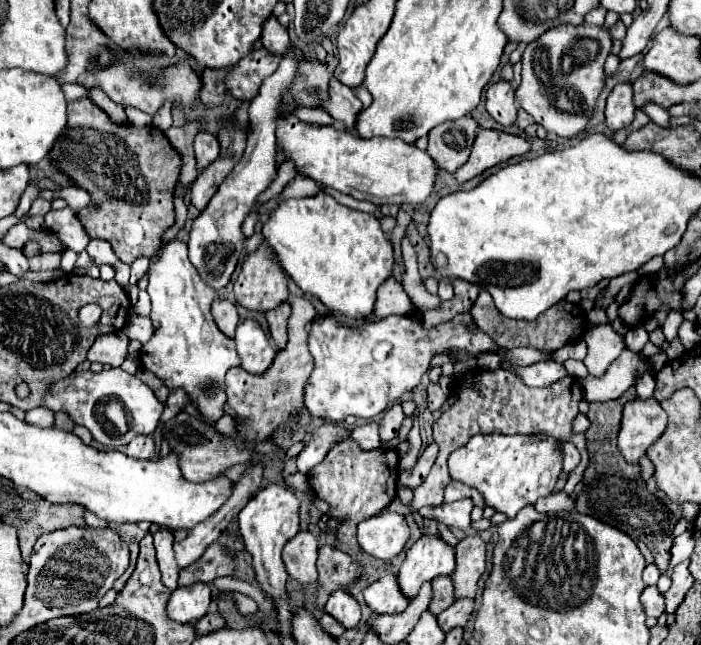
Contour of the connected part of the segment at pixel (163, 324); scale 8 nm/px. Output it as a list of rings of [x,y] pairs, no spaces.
[[[180,237],[162,241],[160,249],[152,257],[148,269],[148,295],[152,299],[150,319],[158,323],[158,329],[142,347],[140,361],[144,369],[156,373],[168,389],[182,387],[190,395],[192,403],[202,411],[204,421],[214,425],[214,421],[224,413],[224,375],[230,367],[240,365],[240,359],[234,339],[226,337],[210,315],[214,291],[200,279],[196,267],[192,267],[188,245]]]

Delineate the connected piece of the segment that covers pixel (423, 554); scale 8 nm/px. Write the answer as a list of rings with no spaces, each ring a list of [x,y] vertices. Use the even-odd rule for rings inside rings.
[[[424,533],[406,553],[406,561],[398,571],[400,589],[410,599],[416,597],[420,585],[438,575],[450,575],[456,567],[454,547],[440,535]]]

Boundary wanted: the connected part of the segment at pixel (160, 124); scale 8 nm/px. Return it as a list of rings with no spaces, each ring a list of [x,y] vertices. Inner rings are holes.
[[[164,103],[162,109],[154,115],[154,125],[160,129],[160,131],[166,131],[170,125],[172,125],[172,113],[170,113],[170,105]]]

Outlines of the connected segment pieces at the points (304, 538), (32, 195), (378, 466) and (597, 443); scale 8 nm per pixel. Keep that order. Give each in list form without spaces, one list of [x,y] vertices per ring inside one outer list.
[[[298,531],[294,535],[284,551],[282,561],[286,565],[286,571],[290,577],[298,579],[302,585],[316,581],[316,555],[318,555],[318,539],[312,531]]]
[[[28,185],[26,187],[26,191],[22,193],[22,197],[20,197],[20,205],[18,205],[18,209],[14,211],[14,215],[18,217],[18,219],[22,219],[26,213],[28,213],[28,209],[32,207],[32,203],[34,203],[34,199],[40,195],[40,191],[34,187],[34,185]]]
[[[346,439],[340,441],[322,463],[318,463],[308,473],[308,483],[312,485],[314,493],[324,499],[330,509],[328,515],[332,519],[342,519],[336,527],[336,539],[352,549],[362,551],[362,547],[356,543],[356,525],[382,509],[386,509],[392,499],[396,497],[396,485],[398,485],[398,451],[396,449],[372,449],[364,451],[358,447],[356,441]]]
[[[630,387],[620,399],[612,401],[596,401],[590,403],[588,419],[592,427],[584,433],[588,439],[588,453],[590,465],[584,473],[584,489],[576,497],[576,511],[596,517],[630,537],[640,537],[654,555],[654,563],[670,561],[670,547],[672,547],[672,527],[676,525],[674,515],[660,503],[652,493],[646,491],[644,481],[640,477],[640,465],[630,465],[624,461],[616,447],[616,435],[620,429],[620,415],[626,401],[636,399],[636,389]]]

